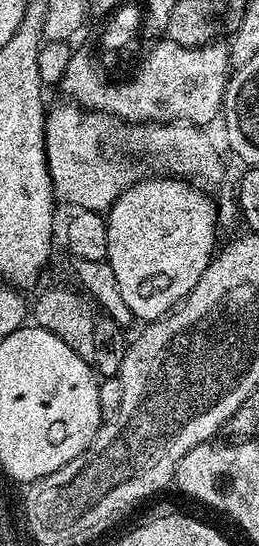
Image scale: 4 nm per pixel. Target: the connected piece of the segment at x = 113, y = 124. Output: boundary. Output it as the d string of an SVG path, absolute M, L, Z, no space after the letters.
M63 100L56 107L47 111L44 119L44 151L48 161L48 171L52 181L52 193L56 195L61 203L69 202L76 210L94 210L107 212L111 206L116 204L118 196L127 187L133 186L143 178L153 176L179 176L185 180L196 180L200 178L216 178L220 174L220 154L216 151L214 143L208 139L208 130L199 126L193 126L190 122L126 122L123 118L115 118L113 114L104 114L100 110L86 110L83 106L73 104L71 101Z

